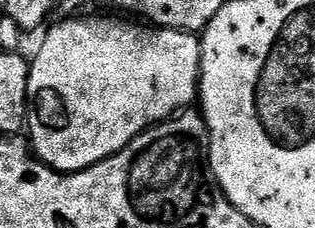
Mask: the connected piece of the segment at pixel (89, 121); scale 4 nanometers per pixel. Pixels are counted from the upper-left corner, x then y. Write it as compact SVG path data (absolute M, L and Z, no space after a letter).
M69 16L58 26L48 27L49 35L41 42L37 55L32 55L29 64L29 79L27 80L27 138L31 143L31 150L45 165L62 174L78 174L81 170L91 168L103 160L110 158L112 154L118 154L121 149L133 138L139 137L144 130L166 118L173 117L182 108L188 107L189 102L198 95L199 79L201 77L201 40L196 33L183 30L163 30L154 28L149 24L138 24L133 20L120 22L117 18L77 18L81 16Z

